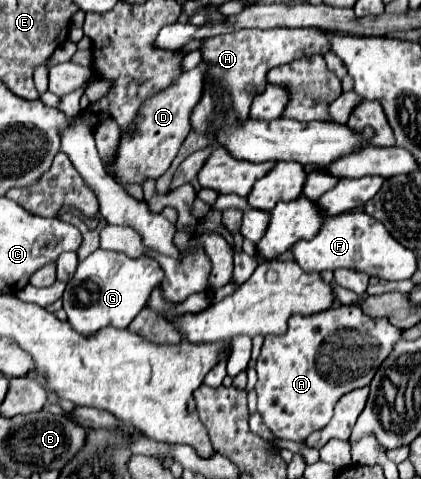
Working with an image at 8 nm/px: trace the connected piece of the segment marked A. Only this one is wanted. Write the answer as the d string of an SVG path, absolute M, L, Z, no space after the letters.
M333 306L329 312L319 312L315 316L295 314L289 318L289 330L283 336L265 336L265 344L257 358L257 412L263 416L263 422L271 434L279 440L303 442L311 432L321 430L329 424L333 416L335 402L355 390L369 386L381 362L389 356L393 344L401 340L399 328L387 320L373 320L361 312L359 306Z

